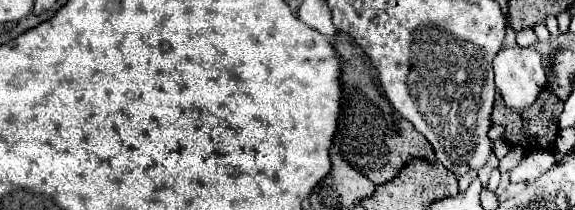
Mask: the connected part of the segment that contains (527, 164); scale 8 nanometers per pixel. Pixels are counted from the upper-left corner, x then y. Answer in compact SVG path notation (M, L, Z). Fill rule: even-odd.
M531 152L521 160L521 164L515 170L511 170L511 182L529 182L547 172L553 164L555 164L555 154Z

